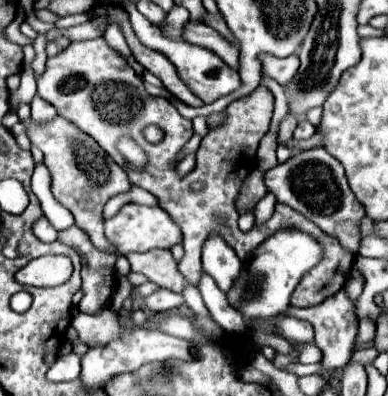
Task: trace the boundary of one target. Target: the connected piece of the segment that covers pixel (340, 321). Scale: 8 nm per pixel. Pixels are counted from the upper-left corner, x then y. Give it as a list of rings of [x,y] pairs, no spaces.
[[[344,288],[338,294],[334,294],[328,300],[324,300],[322,304],[318,304],[318,306],[310,306],[310,308],[290,306],[286,315],[308,320],[314,326],[316,346],[324,354],[322,364],[326,366],[326,370],[342,368],[350,360],[352,350],[356,346],[356,336],[358,336],[358,316],[356,316],[356,310],[354,310],[354,302],[348,298],[348,294],[346,294]]]

